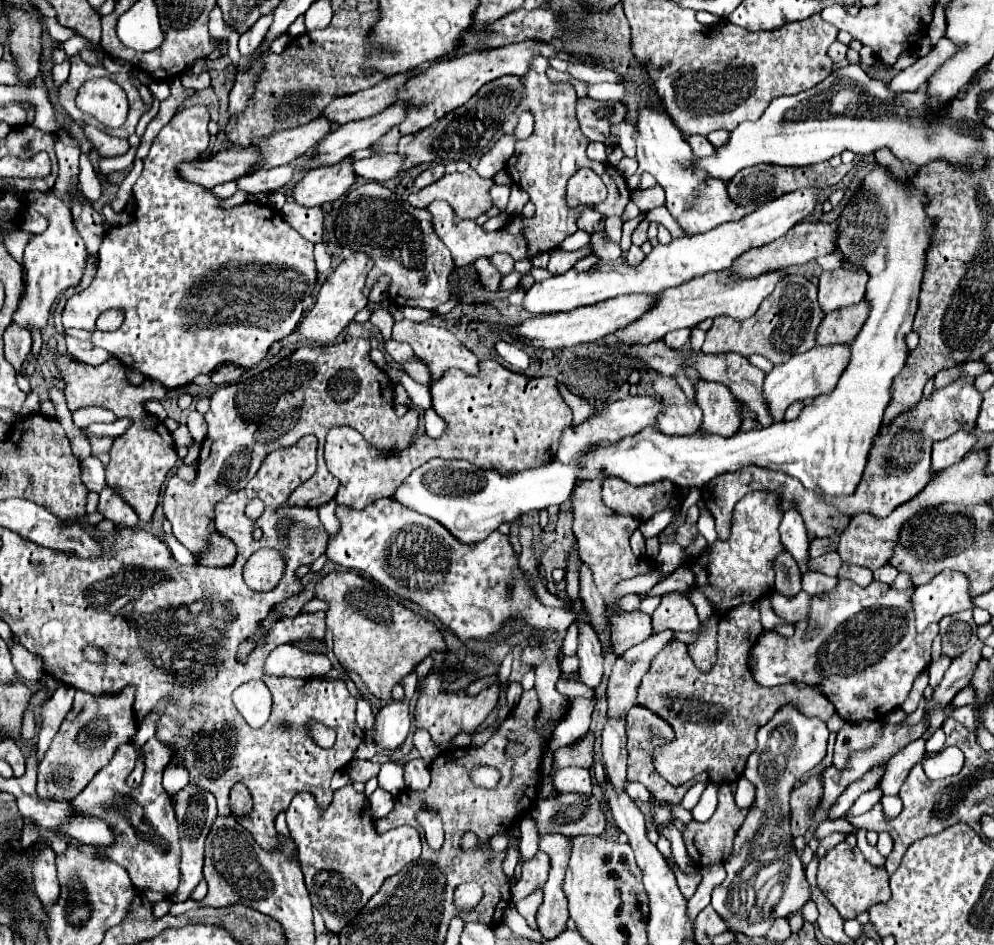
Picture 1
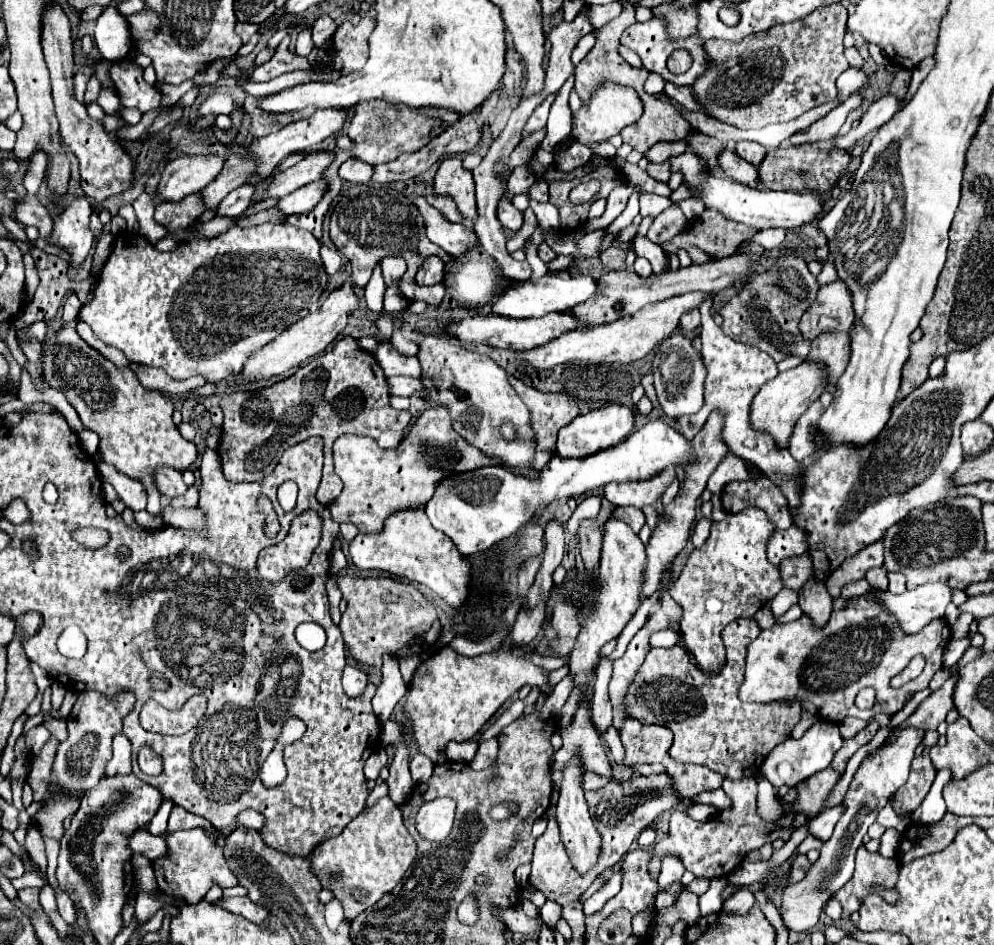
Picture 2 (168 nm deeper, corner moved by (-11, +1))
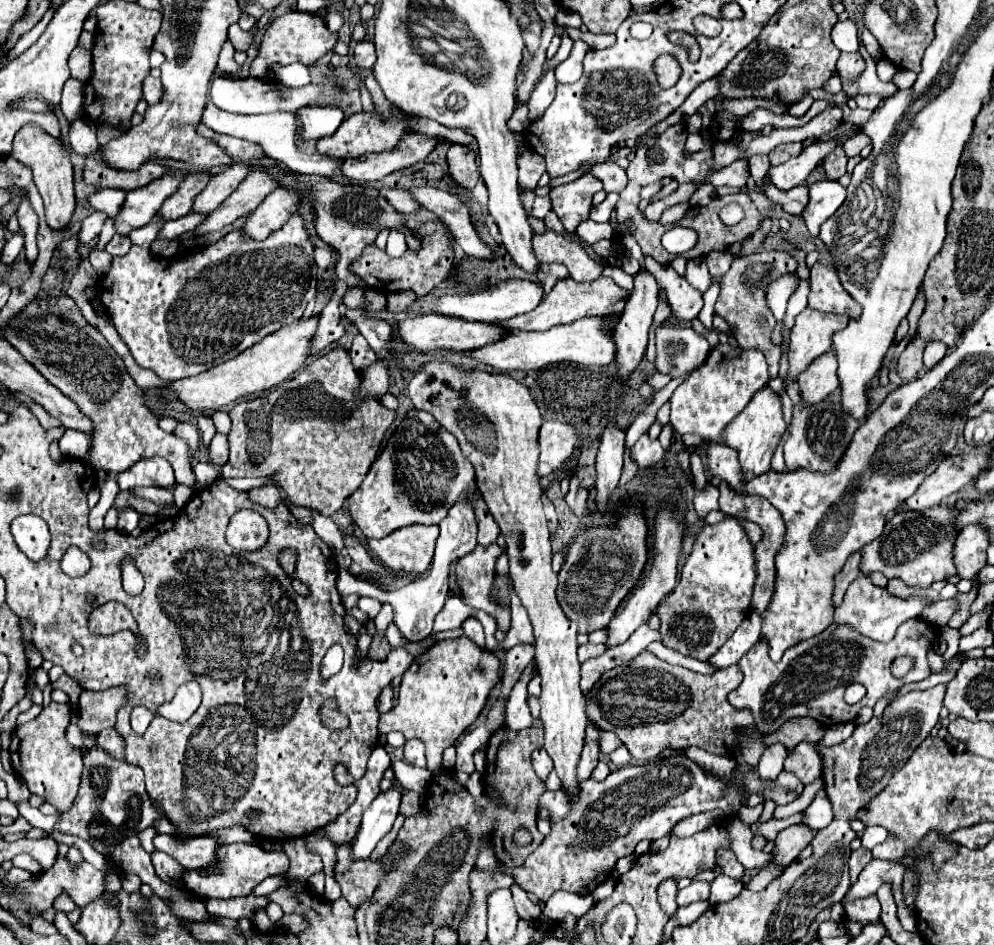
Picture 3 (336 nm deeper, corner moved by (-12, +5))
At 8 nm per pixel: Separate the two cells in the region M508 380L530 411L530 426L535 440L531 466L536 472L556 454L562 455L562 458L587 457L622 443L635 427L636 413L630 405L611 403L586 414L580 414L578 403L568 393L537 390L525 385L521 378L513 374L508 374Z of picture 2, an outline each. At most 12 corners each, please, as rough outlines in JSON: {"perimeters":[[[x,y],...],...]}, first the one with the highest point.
{"perimeters":[[[508,374],[529,408],[534,432],[532,470],[556,455],[562,427],[580,415],[565,392],[545,392]],[[611,403],[560,429],[556,454],[587,457],[622,443],[632,406]]]}

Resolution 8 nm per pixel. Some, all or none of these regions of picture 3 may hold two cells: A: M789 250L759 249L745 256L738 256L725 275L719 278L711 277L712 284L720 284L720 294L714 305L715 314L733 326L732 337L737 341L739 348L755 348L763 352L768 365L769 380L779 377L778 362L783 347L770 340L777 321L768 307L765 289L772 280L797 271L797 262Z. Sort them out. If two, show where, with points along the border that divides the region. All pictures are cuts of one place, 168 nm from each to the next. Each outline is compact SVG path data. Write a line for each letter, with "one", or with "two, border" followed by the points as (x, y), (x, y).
A: one

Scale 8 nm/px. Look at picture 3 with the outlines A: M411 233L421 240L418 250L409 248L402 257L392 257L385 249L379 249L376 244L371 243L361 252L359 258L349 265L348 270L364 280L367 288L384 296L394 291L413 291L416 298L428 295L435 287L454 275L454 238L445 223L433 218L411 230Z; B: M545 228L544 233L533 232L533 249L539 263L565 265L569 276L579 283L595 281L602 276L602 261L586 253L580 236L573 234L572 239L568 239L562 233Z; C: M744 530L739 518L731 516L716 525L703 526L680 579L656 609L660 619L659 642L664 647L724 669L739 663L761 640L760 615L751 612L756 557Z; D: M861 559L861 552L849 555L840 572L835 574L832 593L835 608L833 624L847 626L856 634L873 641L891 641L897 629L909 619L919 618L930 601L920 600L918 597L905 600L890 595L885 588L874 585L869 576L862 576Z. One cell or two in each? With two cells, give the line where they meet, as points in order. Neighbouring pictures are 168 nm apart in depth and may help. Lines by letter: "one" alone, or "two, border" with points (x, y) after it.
A: one
B: one
C: two, border (750, 611), (736, 627), (736, 630), (729, 639), (708, 661)
D: two, border (861, 576), (857, 577), (847, 587), (841, 602), (835, 608)

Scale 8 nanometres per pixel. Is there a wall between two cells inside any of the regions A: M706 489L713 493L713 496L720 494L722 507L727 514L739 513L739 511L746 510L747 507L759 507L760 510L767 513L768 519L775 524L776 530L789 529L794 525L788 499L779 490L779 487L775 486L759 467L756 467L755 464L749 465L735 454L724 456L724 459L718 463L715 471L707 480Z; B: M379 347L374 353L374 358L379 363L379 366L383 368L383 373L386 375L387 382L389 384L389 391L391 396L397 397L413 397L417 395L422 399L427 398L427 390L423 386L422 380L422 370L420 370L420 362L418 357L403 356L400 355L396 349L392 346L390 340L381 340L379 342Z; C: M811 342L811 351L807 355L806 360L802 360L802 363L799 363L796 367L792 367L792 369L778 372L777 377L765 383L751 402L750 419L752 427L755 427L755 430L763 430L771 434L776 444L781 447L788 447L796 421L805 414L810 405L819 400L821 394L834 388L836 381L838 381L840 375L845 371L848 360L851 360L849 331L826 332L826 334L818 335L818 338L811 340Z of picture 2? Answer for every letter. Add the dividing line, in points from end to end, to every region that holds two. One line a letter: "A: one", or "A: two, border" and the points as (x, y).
A: two, border (750, 465), (751, 478), (745, 481), (731, 480), (720, 493)
B: two, border (387, 378), (398, 375), (419, 378)
C: two, border (806, 360), (821, 361), (825, 365), (828, 371), (828, 384), (831, 389)

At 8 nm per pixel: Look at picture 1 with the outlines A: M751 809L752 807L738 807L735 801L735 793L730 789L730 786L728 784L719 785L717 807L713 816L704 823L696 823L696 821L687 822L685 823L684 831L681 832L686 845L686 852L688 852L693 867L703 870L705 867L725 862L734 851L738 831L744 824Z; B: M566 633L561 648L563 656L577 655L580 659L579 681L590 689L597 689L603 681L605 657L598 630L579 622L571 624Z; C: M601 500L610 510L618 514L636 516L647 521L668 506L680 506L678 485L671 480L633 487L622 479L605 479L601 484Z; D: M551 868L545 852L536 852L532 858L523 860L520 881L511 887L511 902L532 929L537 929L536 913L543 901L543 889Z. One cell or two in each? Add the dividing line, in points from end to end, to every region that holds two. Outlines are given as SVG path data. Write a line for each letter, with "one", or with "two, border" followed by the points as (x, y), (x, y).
A: one
B: two, border (577, 623), (578, 639), (577, 654)
C: one
D: two, border (542, 891), (533, 891), (515, 903)

